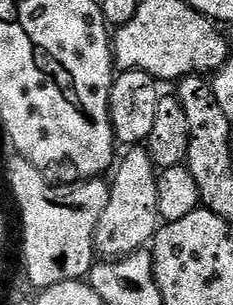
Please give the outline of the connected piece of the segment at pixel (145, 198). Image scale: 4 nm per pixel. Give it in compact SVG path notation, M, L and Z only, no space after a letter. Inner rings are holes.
M130 147L121 154L113 170L108 207L100 215L100 223L94 232L94 248L102 259L117 259L145 250L153 242L160 228L156 187L159 170L156 168L149 148Z

